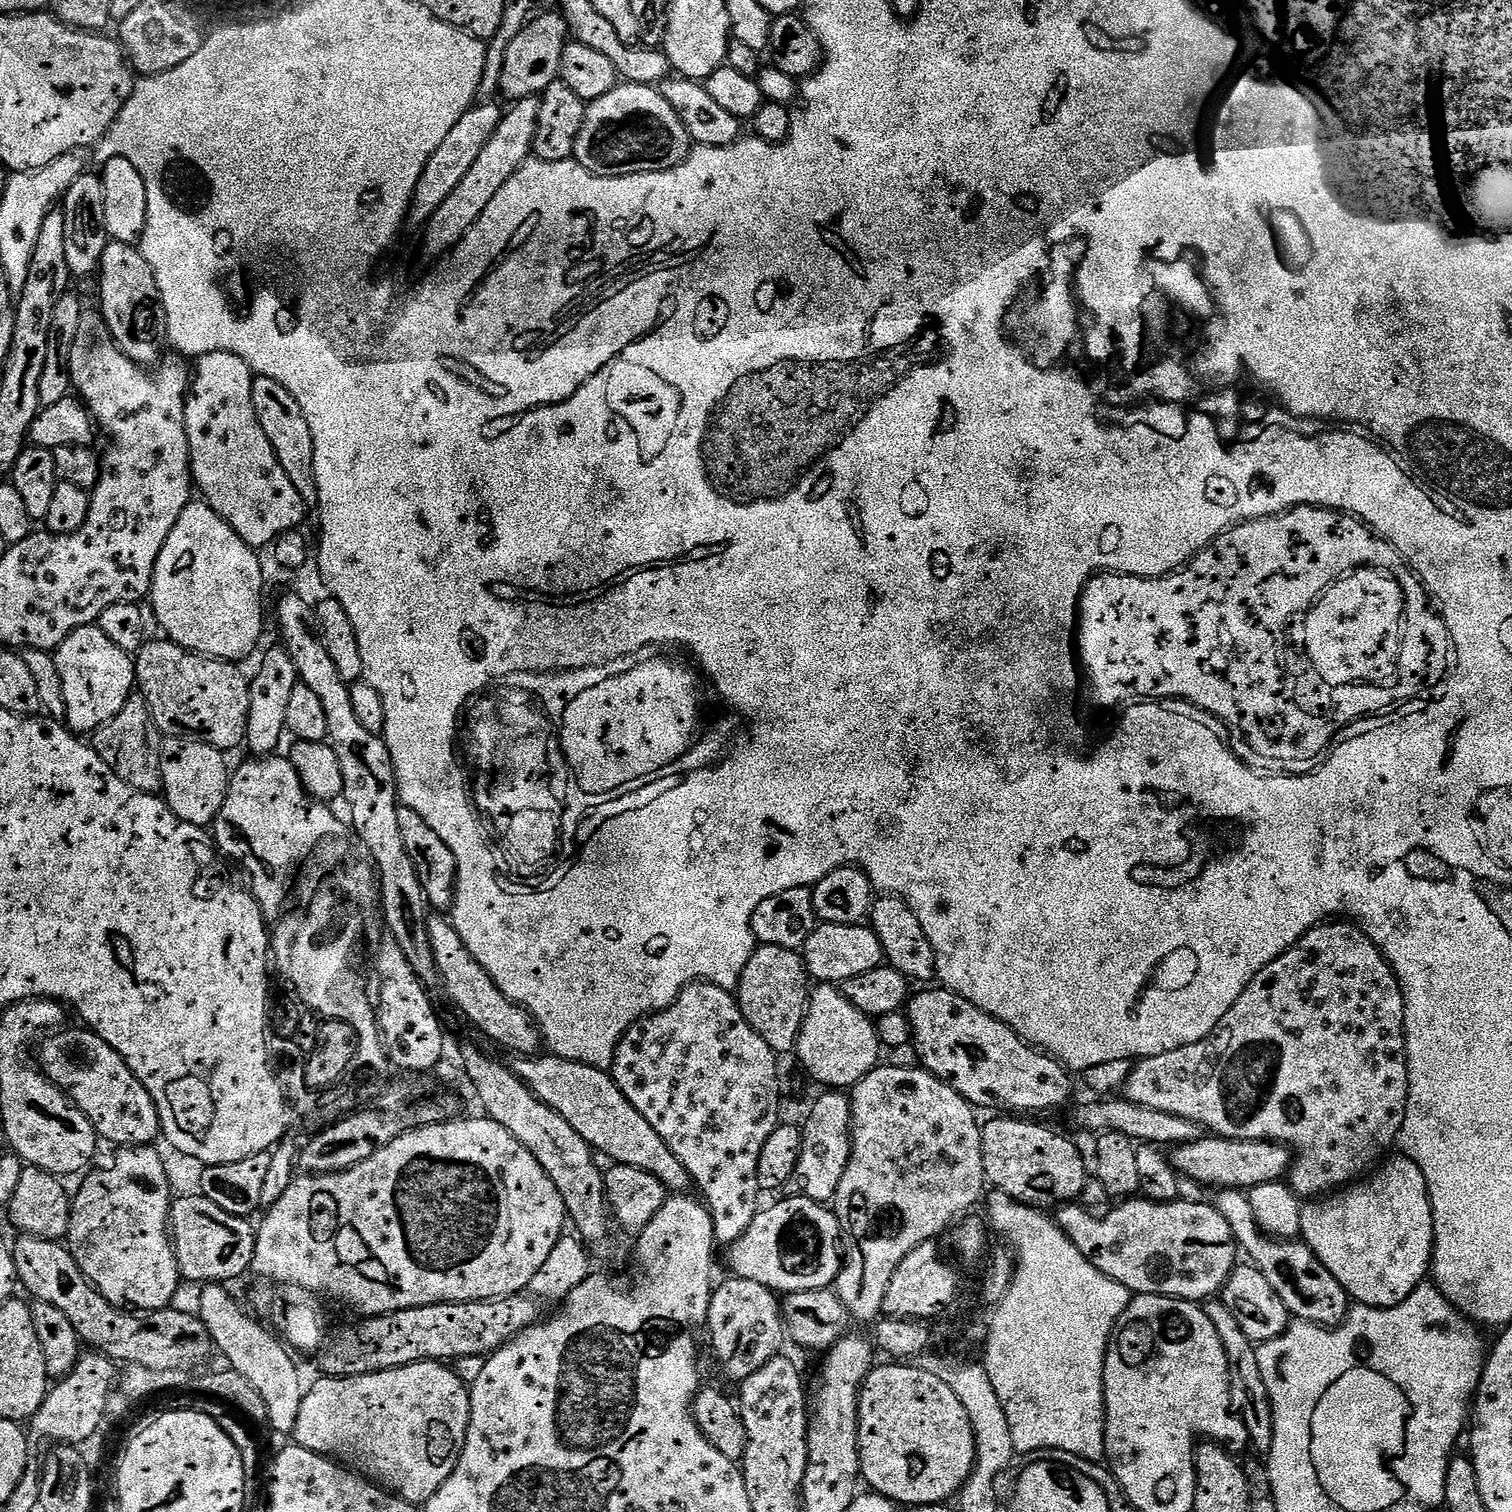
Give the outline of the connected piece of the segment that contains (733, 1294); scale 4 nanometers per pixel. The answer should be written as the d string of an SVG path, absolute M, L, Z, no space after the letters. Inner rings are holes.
M728 1278L724 1285L712 1293L706 1329L712 1335L712 1346L720 1364L733 1382L750 1378L750 1374L762 1370L766 1362L781 1355L780 1348L786 1344L786 1329L782 1300L758 1282Z

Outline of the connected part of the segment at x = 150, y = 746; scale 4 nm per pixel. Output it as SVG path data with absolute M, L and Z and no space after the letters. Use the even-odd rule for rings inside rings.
M139 694L129 696L126 706L118 710L118 714L110 722L106 722L91 737L90 747L100 755L102 762L122 778L134 790L139 792L159 793L163 789L162 782L162 758L160 746L162 733L152 720L152 711L148 703Z

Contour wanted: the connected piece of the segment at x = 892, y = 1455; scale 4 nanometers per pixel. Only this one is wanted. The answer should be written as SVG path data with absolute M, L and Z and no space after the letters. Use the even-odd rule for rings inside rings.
M884 1362L881 1366L873 1367L869 1376L864 1379L864 1387L860 1390L860 1429L858 1438L860 1439L860 1475L863 1483L871 1491L880 1493L888 1500L895 1500L897 1505L917 1504L944 1504L948 1499L955 1497L961 1488L967 1483L972 1471L976 1468L976 1444L974 1430L971 1428L970 1417L966 1412L966 1407L958 1400L950 1386L942 1382L941 1378L934 1378L931 1374L926 1374L923 1370L912 1370L902 1362Z

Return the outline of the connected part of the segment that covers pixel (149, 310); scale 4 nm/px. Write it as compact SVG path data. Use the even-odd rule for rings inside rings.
M113 240L106 246L100 259L99 276L98 311L106 322L112 341L135 364L159 364L168 344L168 323L154 270L150 270L150 262L146 262L136 244L123 244Z

